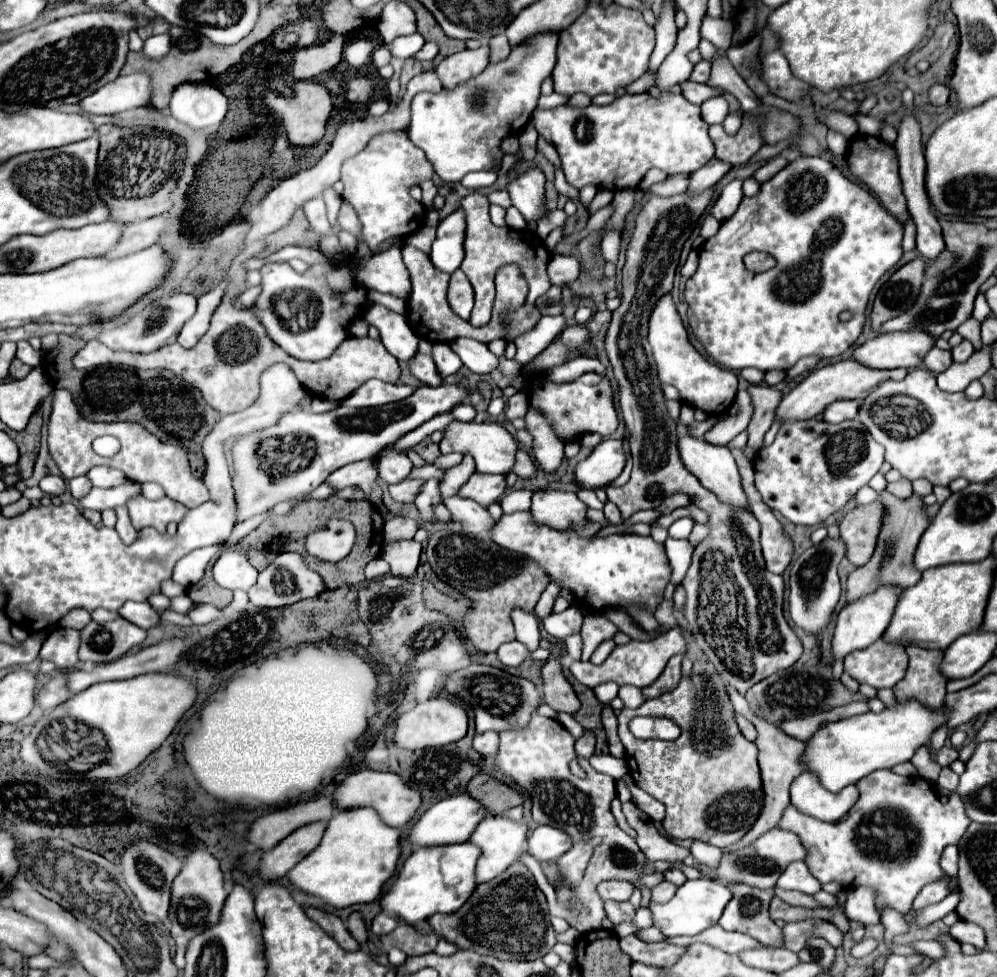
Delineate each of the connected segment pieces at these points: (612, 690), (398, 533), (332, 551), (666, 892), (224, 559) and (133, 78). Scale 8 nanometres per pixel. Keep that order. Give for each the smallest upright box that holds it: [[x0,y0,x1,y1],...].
[[594,682,618,704],[384,516,420,542],[306,520,355,562],[650,880,676,902],[214,550,258,590],[82,72,152,114]]

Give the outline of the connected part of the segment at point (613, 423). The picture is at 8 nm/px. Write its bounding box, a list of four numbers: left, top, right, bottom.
[528,372,618,444]

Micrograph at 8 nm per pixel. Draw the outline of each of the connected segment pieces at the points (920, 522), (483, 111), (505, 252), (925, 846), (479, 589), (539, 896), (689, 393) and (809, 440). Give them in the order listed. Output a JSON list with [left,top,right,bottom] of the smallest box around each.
[[848,490,930,602],[406,32,560,182],[460,194,550,326],[778,770,970,914],[426,530,548,652],[426,864,556,960],[648,294,738,416],[754,418,884,526]]

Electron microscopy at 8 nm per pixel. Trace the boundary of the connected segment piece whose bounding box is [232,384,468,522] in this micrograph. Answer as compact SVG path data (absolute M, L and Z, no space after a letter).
M442 384L436 388L422 386L400 402L376 408L338 406L324 414L308 410L288 412L286 416L280 416L278 424L238 438L232 446L238 522L270 510L282 500L304 498L334 470L358 460L374 458L380 448L394 444L400 436L416 430L432 416L450 412L466 396L468 392L456 384Z

